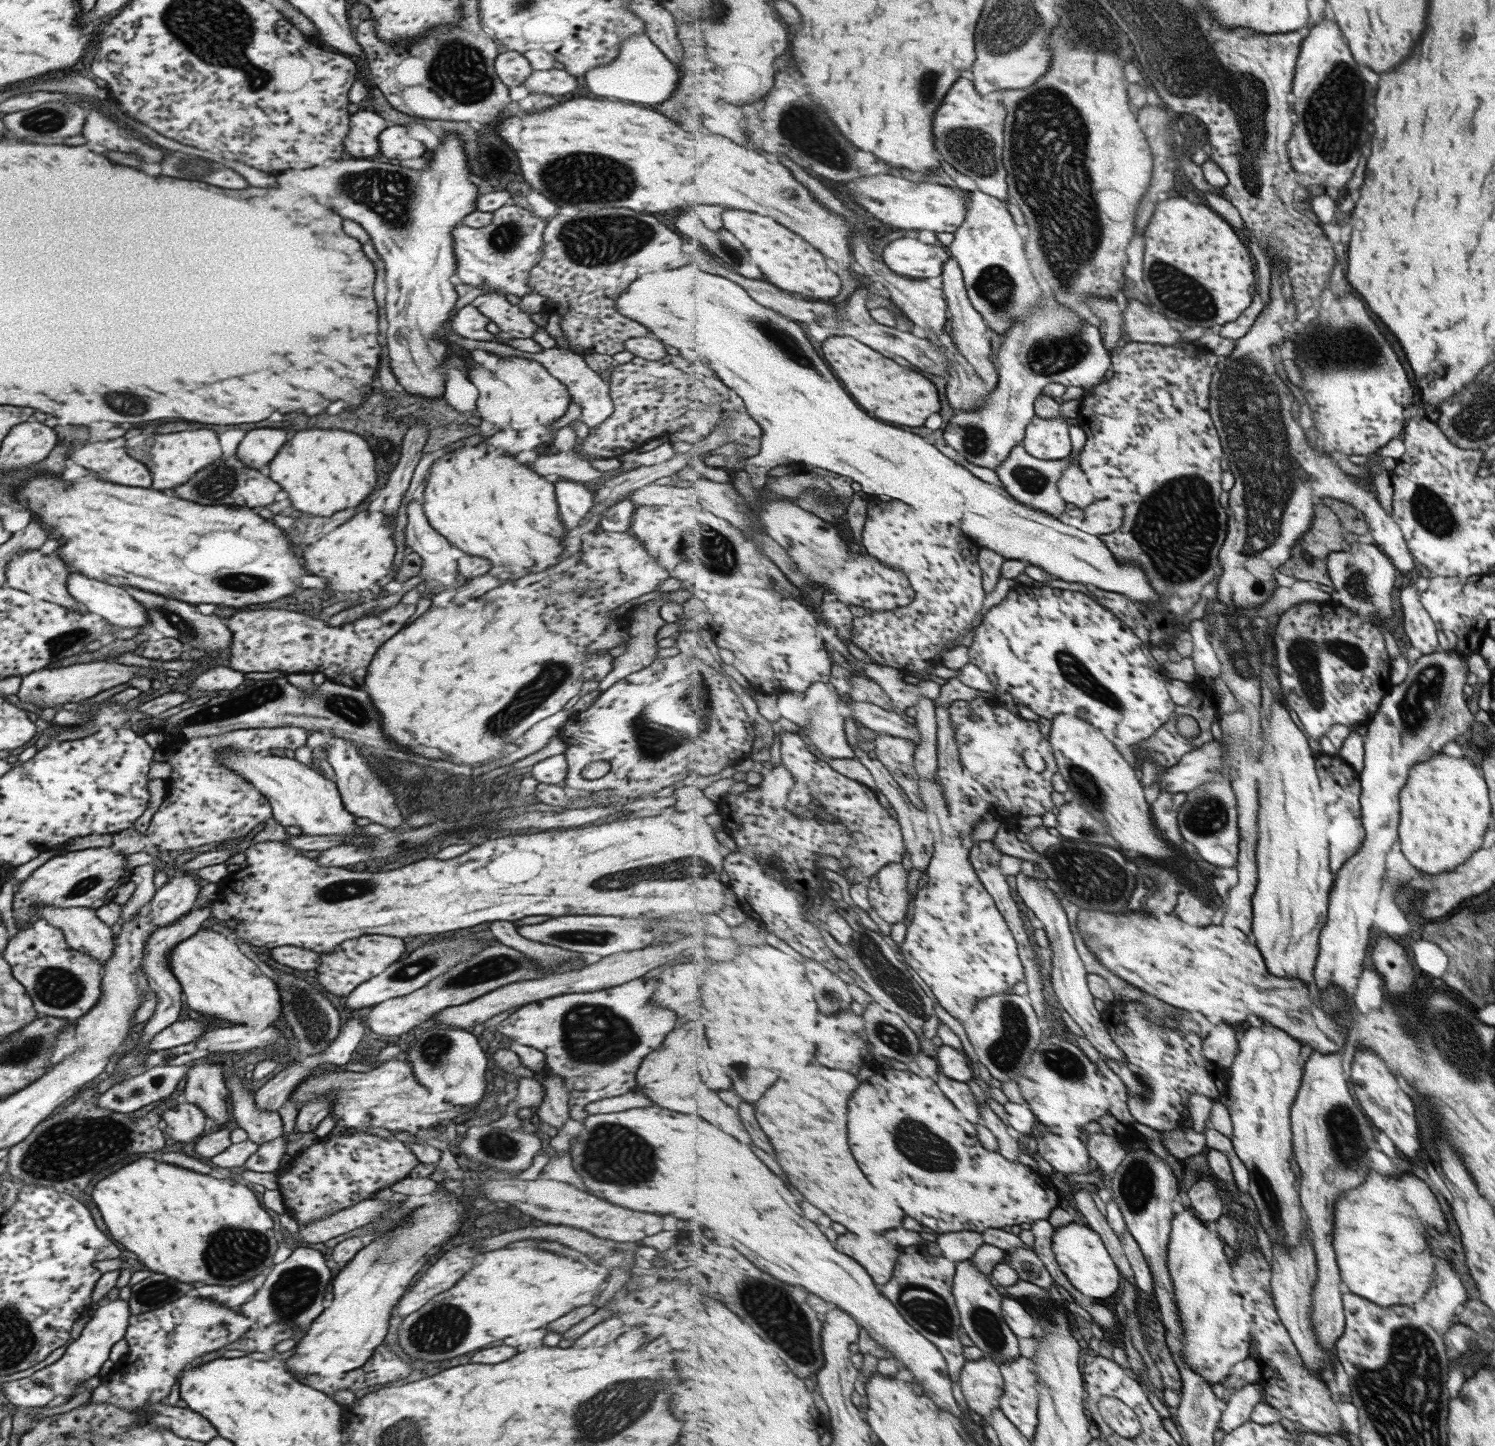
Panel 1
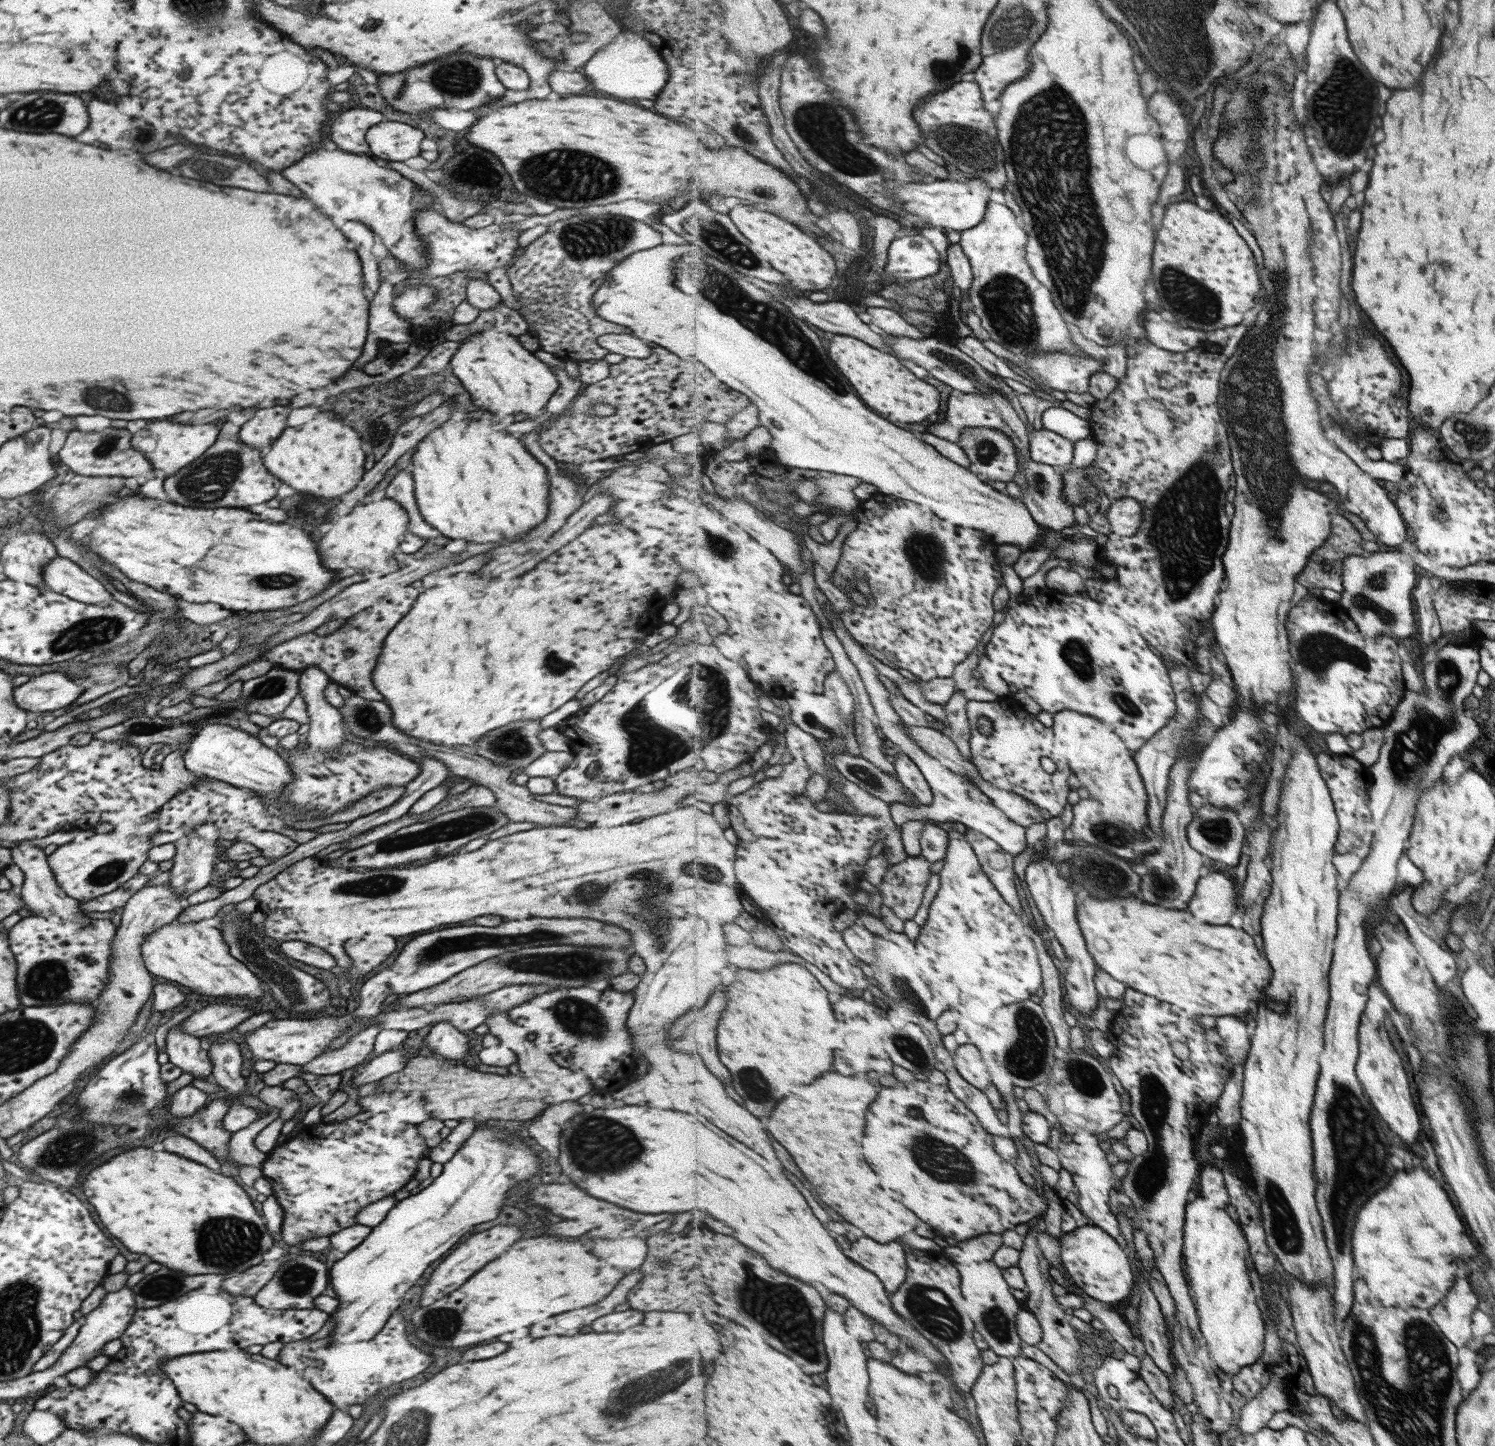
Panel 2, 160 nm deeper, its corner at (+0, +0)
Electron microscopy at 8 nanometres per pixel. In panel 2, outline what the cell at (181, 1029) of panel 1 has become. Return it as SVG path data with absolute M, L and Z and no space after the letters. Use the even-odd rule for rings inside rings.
M221 1002L192 1013L179 1023L179 1028L197 1038L207 1037L208 1034L230 1032L252 1014L253 1010L249 1006Z

